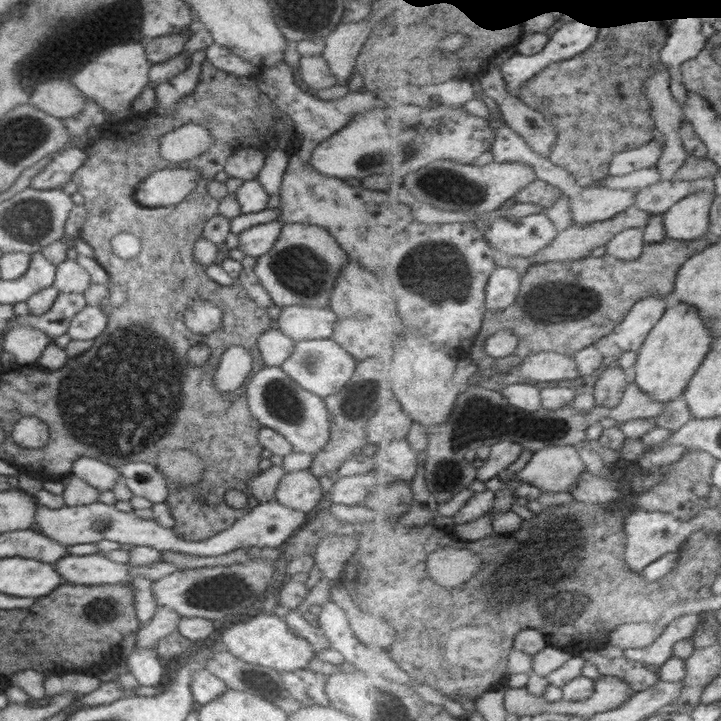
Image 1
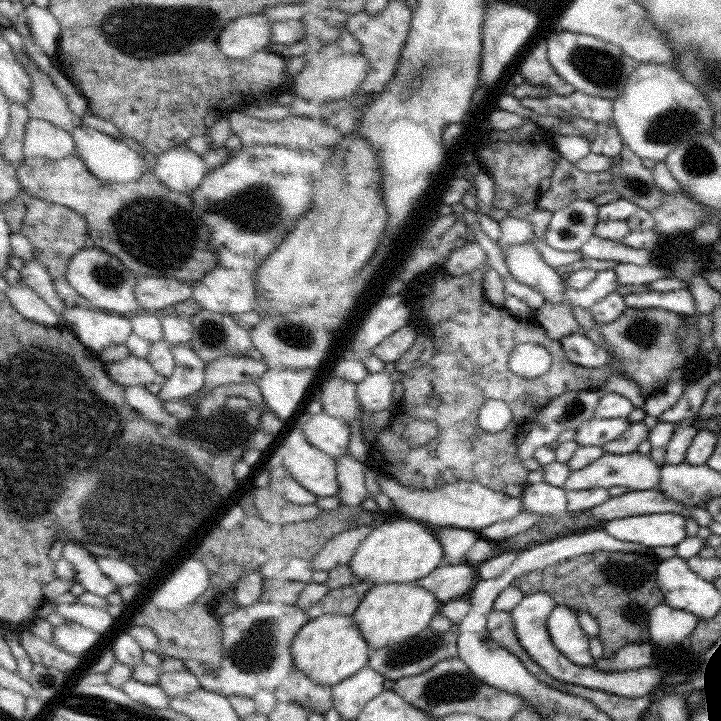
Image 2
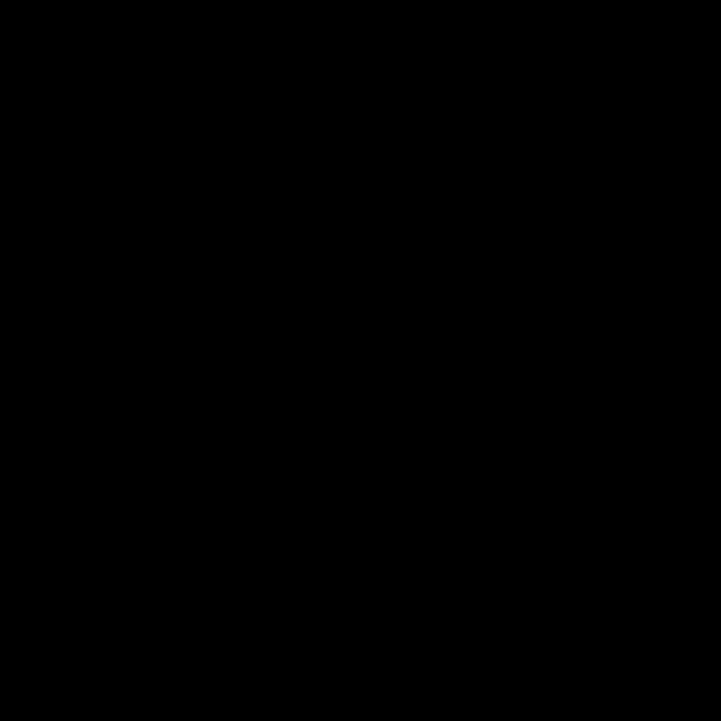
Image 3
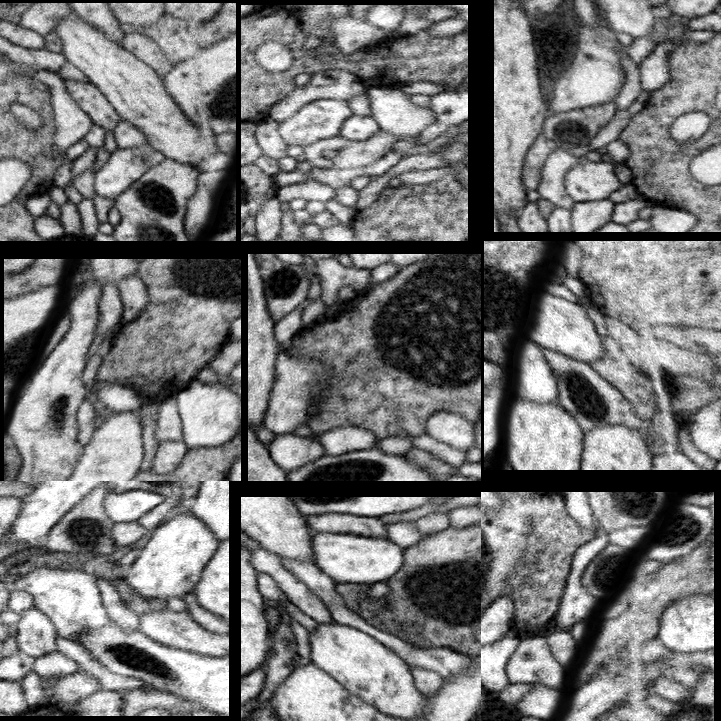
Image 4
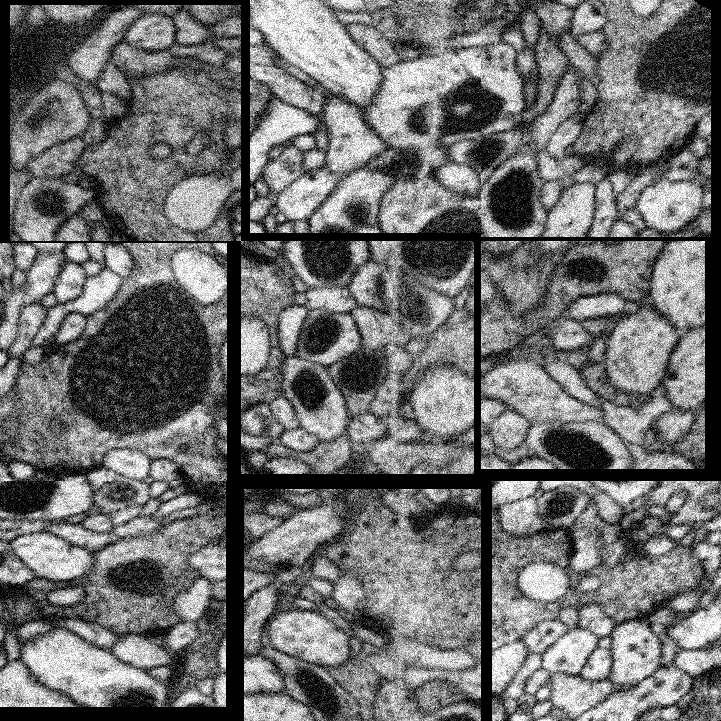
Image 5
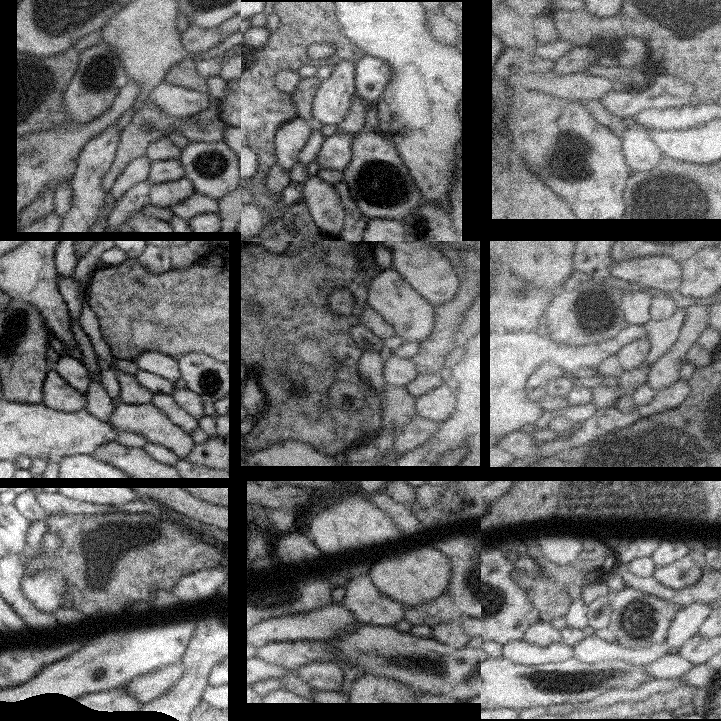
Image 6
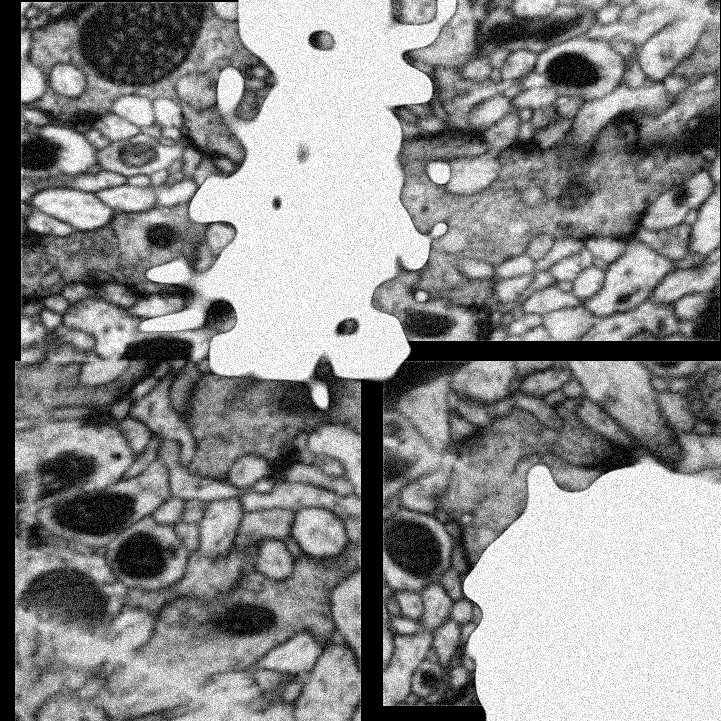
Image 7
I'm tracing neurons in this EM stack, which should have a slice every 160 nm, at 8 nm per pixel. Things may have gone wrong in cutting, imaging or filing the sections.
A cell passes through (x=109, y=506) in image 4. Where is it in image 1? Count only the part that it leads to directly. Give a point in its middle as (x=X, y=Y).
(x=631, y=336)

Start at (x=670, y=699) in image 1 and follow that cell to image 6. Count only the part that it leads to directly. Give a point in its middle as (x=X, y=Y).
(x=689, y=621)

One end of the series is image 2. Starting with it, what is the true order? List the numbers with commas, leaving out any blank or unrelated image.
2, 6, 1, 7, 5, 4

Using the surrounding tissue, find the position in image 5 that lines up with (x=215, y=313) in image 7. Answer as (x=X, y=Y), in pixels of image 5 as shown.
(x=181, y=652)

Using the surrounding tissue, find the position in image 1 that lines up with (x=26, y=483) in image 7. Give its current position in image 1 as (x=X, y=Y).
(x=390, y=155)

